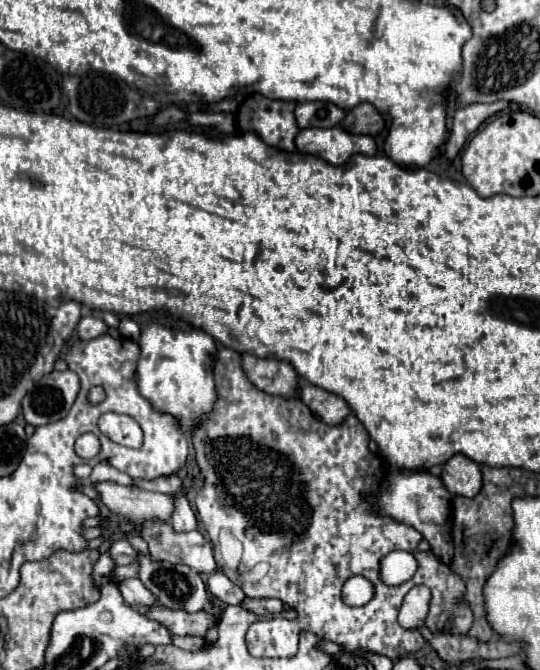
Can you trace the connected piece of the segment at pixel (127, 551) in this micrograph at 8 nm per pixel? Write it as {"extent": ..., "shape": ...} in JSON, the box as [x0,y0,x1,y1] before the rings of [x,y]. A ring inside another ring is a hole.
{"extent":[108,540,136,566],"shape":[[[114,540],[112,544],[110,544],[110,548],[108,548],[108,554],[110,554],[110,558],[114,560],[114,564],[116,566],[124,566],[124,564],[130,564],[132,560],[136,560],[136,550],[130,546],[130,542],[128,540]]]}

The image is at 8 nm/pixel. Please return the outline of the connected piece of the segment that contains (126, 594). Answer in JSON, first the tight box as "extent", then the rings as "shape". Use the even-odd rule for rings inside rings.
{"extent":[116,576,156,608],"shape":[[[138,576],[134,578],[126,578],[122,582],[116,582],[124,602],[128,606],[138,606],[138,608],[144,608],[144,606],[152,606],[156,602],[156,598],[152,596],[152,592],[140,582]]]}

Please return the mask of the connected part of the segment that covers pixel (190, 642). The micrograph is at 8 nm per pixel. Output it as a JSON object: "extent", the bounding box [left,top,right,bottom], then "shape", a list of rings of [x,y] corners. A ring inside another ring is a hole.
{"extent":[172,636,206,651],"shape":[[[172,636],[172,644],[188,651],[196,651],[206,645],[204,639],[195,636]]]}

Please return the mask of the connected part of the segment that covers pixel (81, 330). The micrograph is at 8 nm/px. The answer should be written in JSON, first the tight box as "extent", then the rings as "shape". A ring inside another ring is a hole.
{"extent":[78,316,108,340],"shape":[[[86,316],[86,318],[82,318],[80,324],[78,324],[78,336],[80,336],[82,340],[98,338],[98,336],[104,334],[106,330],[108,330],[108,326],[106,326],[100,318],[96,318],[96,316]]]}

